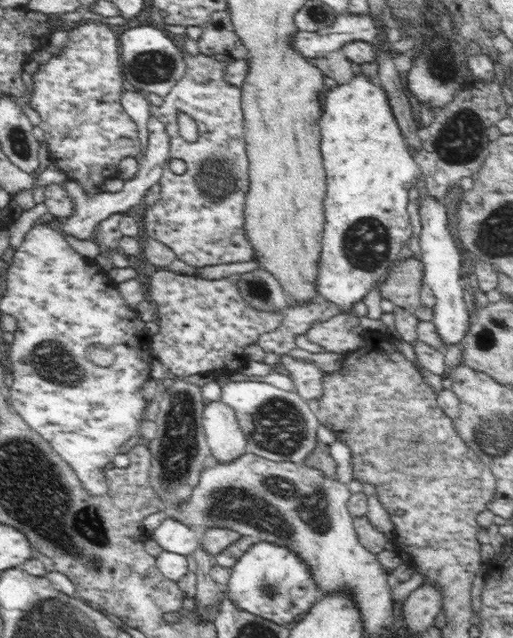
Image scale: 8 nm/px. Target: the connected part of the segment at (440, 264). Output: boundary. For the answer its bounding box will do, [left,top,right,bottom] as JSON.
[419,195,469,344]

